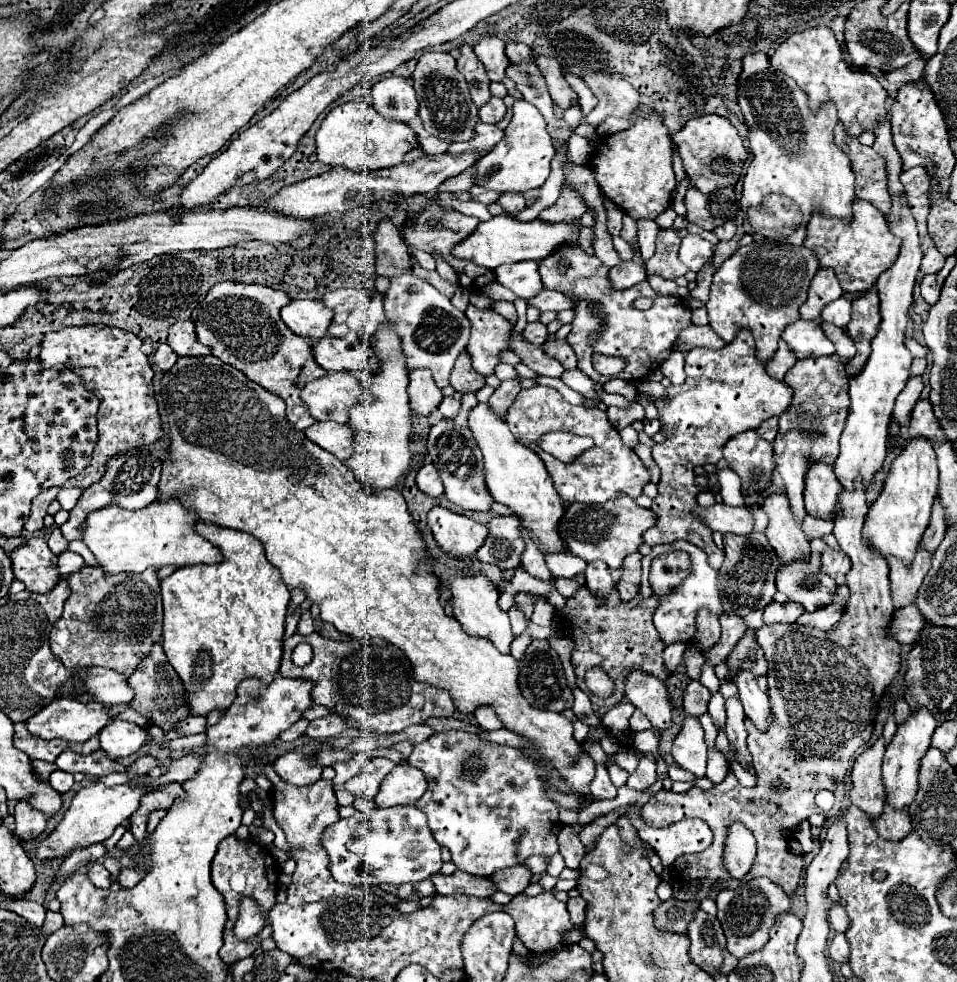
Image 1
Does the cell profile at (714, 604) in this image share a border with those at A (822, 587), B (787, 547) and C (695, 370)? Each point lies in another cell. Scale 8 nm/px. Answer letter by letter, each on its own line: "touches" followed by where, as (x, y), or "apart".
A: apart
B: apart
C: touches (694, 545)

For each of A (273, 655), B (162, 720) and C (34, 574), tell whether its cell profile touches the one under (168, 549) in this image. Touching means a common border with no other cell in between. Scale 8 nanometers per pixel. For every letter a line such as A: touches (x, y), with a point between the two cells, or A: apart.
A: touches (208, 541)
B: apart
C: apart

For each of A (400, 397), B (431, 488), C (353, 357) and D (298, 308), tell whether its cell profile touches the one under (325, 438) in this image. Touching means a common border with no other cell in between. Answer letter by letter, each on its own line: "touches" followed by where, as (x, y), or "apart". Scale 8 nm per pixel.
A: touches (355, 440)
B: apart
C: apart
D: apart

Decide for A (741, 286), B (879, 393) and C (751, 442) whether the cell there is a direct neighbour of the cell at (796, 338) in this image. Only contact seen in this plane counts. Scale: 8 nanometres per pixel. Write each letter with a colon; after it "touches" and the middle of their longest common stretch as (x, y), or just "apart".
A: touches (786, 327)
B: apart
C: apart

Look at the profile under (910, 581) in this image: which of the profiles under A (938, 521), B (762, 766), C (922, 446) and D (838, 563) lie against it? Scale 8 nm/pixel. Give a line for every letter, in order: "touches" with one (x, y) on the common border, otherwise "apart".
A: touches (926, 549)
B: touches (889, 584)
C: touches (902, 561)
D: apart

